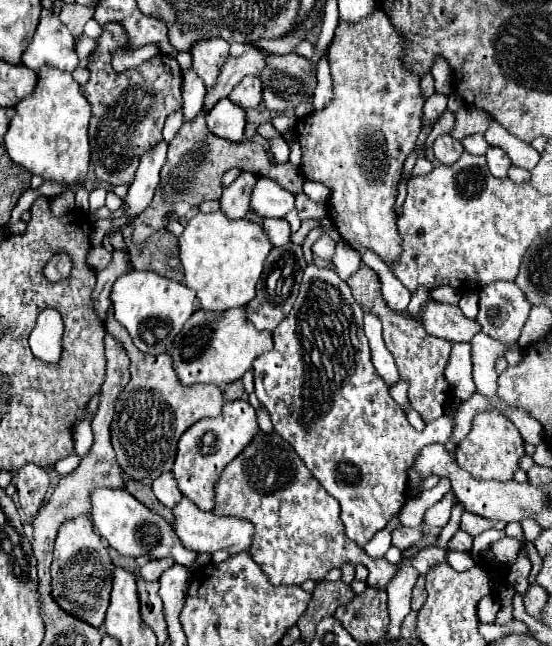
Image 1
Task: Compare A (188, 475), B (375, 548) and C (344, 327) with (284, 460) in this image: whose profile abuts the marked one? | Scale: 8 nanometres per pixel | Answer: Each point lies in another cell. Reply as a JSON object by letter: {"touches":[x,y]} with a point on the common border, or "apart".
{"A":{"touches":[226,466]},"B":{"touches":[370,556]},"C":{"touches":[322,487]}}

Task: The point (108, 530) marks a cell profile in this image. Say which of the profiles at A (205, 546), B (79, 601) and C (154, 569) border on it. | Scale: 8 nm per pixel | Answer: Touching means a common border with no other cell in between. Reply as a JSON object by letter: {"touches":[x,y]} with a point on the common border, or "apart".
{"A":{"touches":[180,541]},"B":{"touches":[97,532]},"C":{"touches":[163,557]}}

